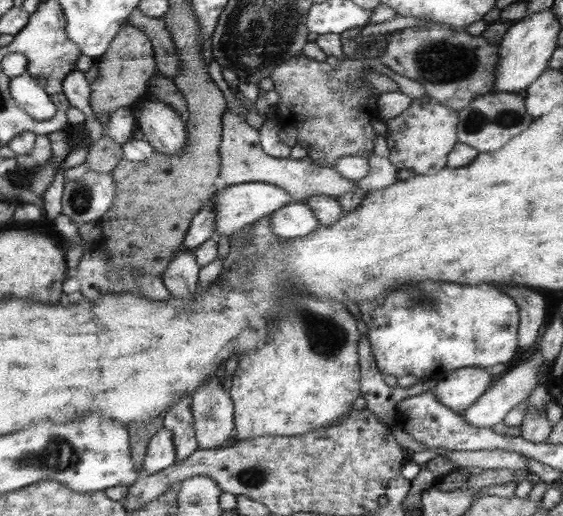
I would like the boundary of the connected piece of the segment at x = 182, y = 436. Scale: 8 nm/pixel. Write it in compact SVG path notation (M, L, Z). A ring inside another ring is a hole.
M181 396L175 405L161 416L163 428L172 433L172 443L176 452L173 464L182 463L198 450L192 429L192 413L190 413L187 398L188 396Z

